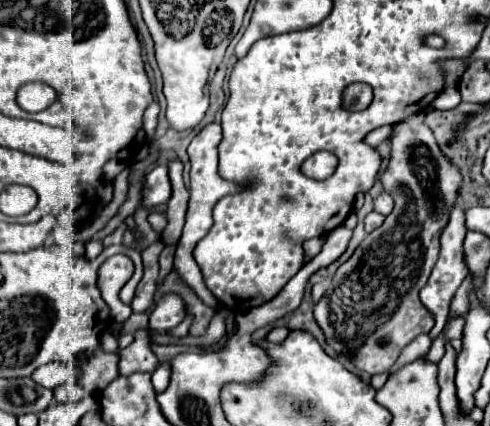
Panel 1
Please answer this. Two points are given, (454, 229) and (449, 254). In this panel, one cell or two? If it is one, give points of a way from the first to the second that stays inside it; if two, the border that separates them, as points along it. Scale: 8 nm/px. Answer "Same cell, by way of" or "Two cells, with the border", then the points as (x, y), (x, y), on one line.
Same cell, by way of (452, 244)

